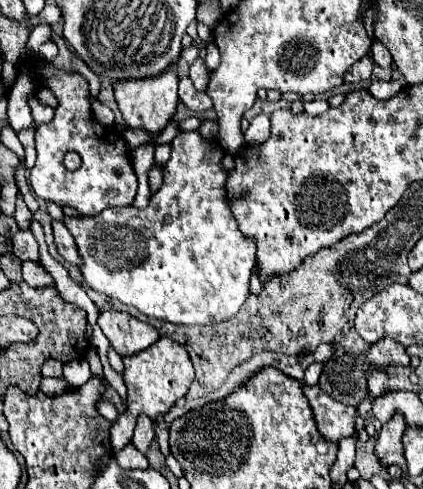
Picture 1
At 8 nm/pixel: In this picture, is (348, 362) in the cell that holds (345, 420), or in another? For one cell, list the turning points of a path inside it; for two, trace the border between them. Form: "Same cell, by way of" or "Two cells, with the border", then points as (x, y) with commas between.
Two cells, with the border (318, 385), (329, 397), (332, 397), (332, 400), (338, 401), (340, 404), (351, 406), (352, 408), (357, 409)

